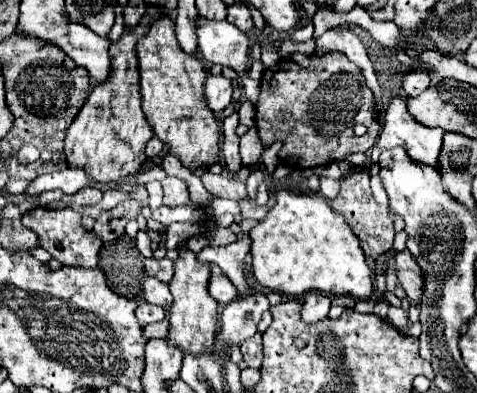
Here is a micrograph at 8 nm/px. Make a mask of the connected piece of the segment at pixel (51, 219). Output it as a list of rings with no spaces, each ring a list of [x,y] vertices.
[[[33,208],[31,212],[23,214],[21,218],[23,226],[33,230],[39,238],[39,246],[45,248],[55,260],[59,260],[63,266],[85,266],[95,268],[99,262],[99,250],[103,246],[103,240],[93,232],[85,230],[81,224],[81,214],[65,208],[65,210],[51,210],[51,208]]]

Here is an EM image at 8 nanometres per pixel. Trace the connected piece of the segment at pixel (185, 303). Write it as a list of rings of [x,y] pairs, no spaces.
[[[187,240],[177,244],[179,258],[175,260],[173,278],[169,282],[173,294],[173,306],[169,310],[169,344],[179,346],[183,352],[201,352],[209,350],[209,342],[213,342],[213,330],[217,330],[219,318],[219,304],[209,294],[209,278],[211,278],[211,264],[199,264],[197,254],[187,248]]]

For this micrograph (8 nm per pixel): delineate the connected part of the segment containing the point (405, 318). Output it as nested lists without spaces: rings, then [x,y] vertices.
[[[395,306],[389,308],[387,318],[389,318],[389,322],[393,322],[393,326],[397,326],[397,328],[407,326],[407,322],[409,322],[409,314],[407,314],[407,310],[403,310],[403,308],[395,308]]]

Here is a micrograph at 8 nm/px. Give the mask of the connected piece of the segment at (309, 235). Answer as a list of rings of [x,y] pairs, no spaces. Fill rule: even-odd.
[[[285,188],[277,192],[277,204],[269,214],[249,232],[253,244],[253,274],[257,282],[273,292],[285,294],[285,296],[301,296],[303,292],[325,292],[335,296],[351,296],[359,300],[367,300],[373,294],[373,278],[371,268],[365,260],[365,254],[361,250],[359,238],[353,234],[353,230],[347,226],[345,218],[331,210],[327,200],[319,194],[295,194]]]

